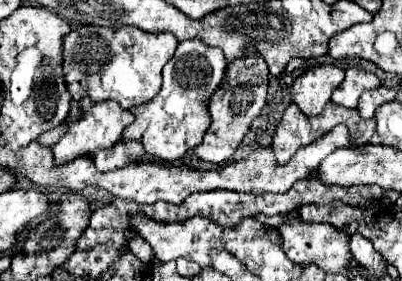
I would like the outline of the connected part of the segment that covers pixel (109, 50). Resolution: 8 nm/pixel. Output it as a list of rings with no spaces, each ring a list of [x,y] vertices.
[[[82,25],[78,29],[72,29],[62,41],[64,81],[72,95],[70,113],[64,119],[64,123],[42,133],[42,137],[38,137],[38,143],[46,149],[56,145],[64,129],[70,125],[70,121],[78,121],[78,117],[82,117],[80,103],[84,97],[90,97],[96,103],[112,99],[120,103],[122,109],[130,109],[134,105],[142,105],[150,101],[154,93],[160,91],[162,67],[174,55],[178,43],[172,33],[152,33],[148,43],[140,43],[138,39],[136,43],[132,41],[132,45],[128,49],[124,47],[122,51],[122,27],[110,29],[110,27],[98,27],[98,25]]]

